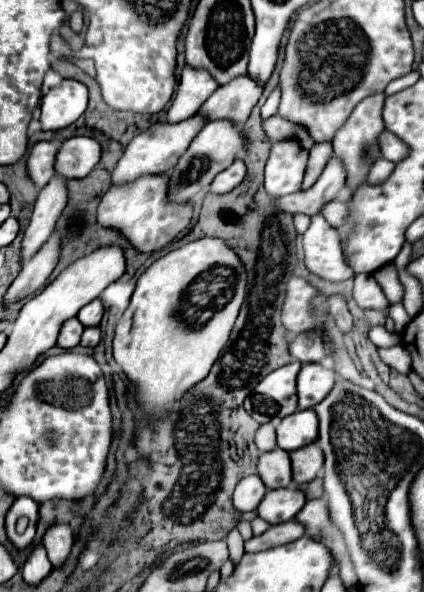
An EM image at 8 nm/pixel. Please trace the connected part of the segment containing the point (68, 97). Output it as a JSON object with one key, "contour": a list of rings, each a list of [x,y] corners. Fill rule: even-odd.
{"contour":[[[64,79],[42,97],[42,129],[64,129],[72,125],[88,105],[88,89],[76,79]]]}

